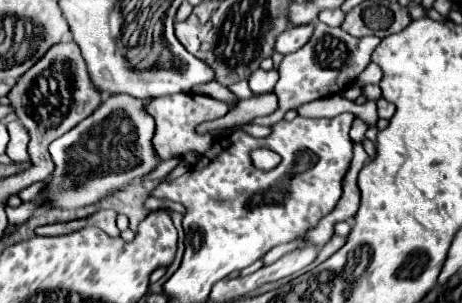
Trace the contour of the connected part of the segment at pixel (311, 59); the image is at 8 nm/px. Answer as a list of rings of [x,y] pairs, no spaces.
[[[315,22],[315,32],[309,38],[309,42],[299,48],[293,54],[287,54],[279,66],[279,82],[277,82],[277,96],[279,96],[279,110],[273,112],[267,118],[255,118],[249,124],[259,124],[259,126],[275,126],[283,114],[291,108],[297,108],[305,102],[311,100],[319,100],[319,98],[327,98],[333,96],[341,90],[345,90],[347,86],[351,86],[359,74],[369,66],[371,62],[371,54],[375,52],[377,44],[381,40],[377,36],[363,36],[363,38],[355,38],[349,36],[347,32],[343,32],[341,28],[331,28],[323,22]]]

